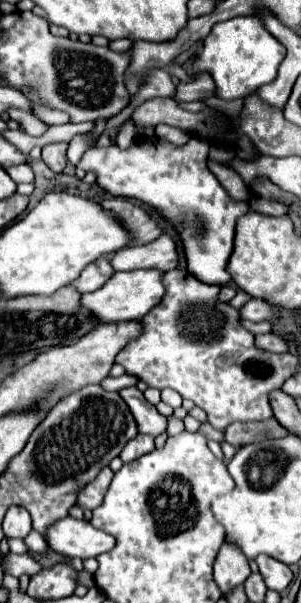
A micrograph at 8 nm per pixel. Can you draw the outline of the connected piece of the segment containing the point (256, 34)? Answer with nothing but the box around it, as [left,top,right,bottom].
[193,16,285,100]

